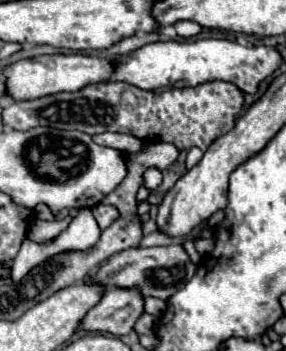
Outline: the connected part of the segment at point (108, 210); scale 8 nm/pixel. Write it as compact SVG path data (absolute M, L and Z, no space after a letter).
M97 205L91 211L93 211L93 217L97 219L97 223L99 223L101 229L109 227L119 217L117 215L117 207L113 207L113 205Z

